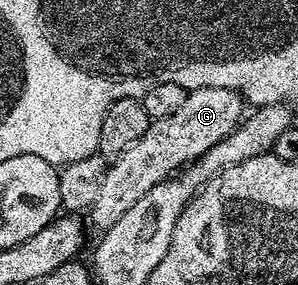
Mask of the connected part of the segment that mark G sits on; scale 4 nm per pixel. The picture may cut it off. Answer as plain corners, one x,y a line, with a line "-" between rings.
201,88
190,91
185,104
181,104
181,108
177,108
177,112
173,112
171,118
154,119
151,127
145,132
145,136
141,136
141,140
137,140
125,152
121,152
118,158
108,165
107,174
101,184
101,193
89,211
90,217
95,217
100,222
100,227
103,228
117,224
117,220
121,220
121,216
129,212
129,208
133,208
133,204
137,204
137,200
141,200
141,196
149,192
149,188
172,177
176,172
182,171
188,164
196,162
202,154
209,152
213,144
225,140
225,136
229,136
244,117
243,106
245,107
245,99
237,90

